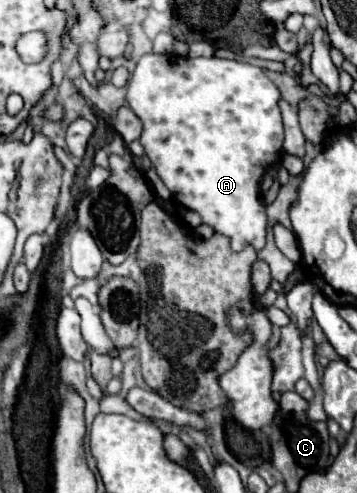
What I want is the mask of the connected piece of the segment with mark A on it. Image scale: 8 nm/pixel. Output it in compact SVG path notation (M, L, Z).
M150 52L136 64L128 82L126 100L144 128L140 144L172 196L188 210L198 212L214 232L228 236L232 250L240 252L246 246L254 246L256 250L264 248L268 220L260 180L280 160L284 142L282 114L278 108L280 92L264 70L216 56L188 58Z

